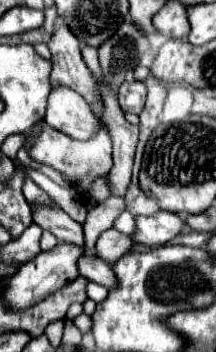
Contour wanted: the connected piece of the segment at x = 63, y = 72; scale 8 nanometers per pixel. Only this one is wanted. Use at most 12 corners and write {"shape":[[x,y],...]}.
{"shape":[[62,23],[46,41],[52,85],[72,87],[100,119],[98,89],[80,41]]}

